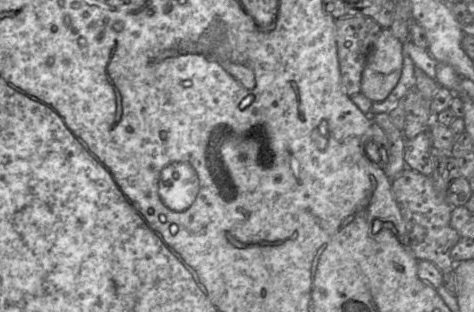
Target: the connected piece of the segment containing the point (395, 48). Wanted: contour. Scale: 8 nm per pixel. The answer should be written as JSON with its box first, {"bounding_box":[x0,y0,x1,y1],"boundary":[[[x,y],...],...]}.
{"bounding_box":[361,28,403,102],"boundary":[[[383,28],[374,42],[363,70],[361,93],[372,102],[385,100],[397,85],[403,67],[403,43],[390,30]]]}

